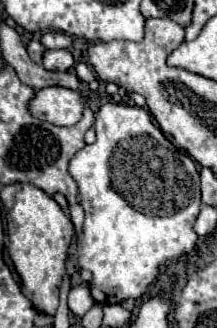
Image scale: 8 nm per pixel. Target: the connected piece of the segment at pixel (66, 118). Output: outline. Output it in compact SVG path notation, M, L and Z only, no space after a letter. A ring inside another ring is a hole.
M43 88L31 100L31 112L55 126L73 126L81 120L85 102L77 90L69 88Z

